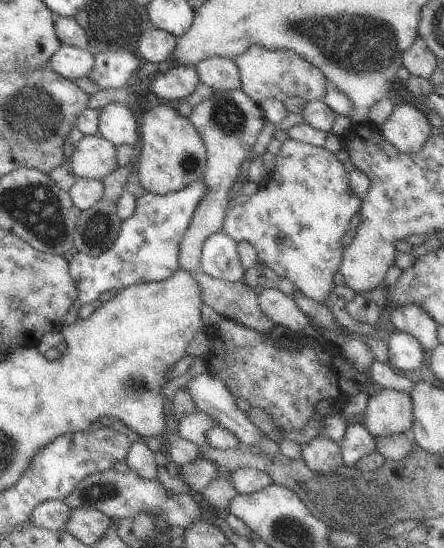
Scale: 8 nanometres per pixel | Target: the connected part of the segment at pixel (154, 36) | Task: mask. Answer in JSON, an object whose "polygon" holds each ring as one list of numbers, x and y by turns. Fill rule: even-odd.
{"polygon":[[153,27,145,31,141,37,136,53,144,61,151,61,152,63,166,61,177,46,178,37,163,29]]}

